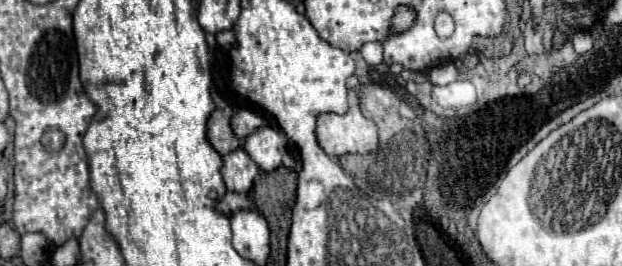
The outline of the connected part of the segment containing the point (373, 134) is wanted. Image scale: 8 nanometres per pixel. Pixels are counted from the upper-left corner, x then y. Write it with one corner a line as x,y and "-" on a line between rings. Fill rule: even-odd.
349,92
349,112
343,116
321,114
317,120
317,140
329,156
369,154
379,144
379,132
373,120
363,118
357,94

